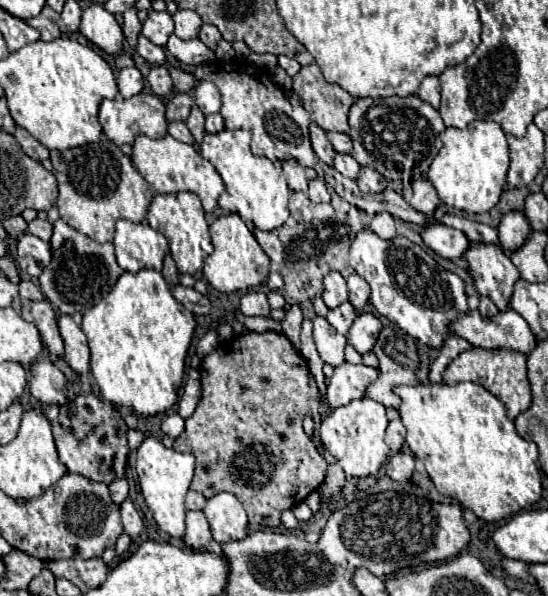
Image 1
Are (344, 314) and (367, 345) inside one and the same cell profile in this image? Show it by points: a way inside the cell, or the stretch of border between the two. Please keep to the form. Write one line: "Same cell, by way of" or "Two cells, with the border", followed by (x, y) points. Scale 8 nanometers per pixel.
Two cells, with the border (346, 336), (349, 334), (350, 328), (353, 326), (353, 323), (355, 322), (357, 313)

